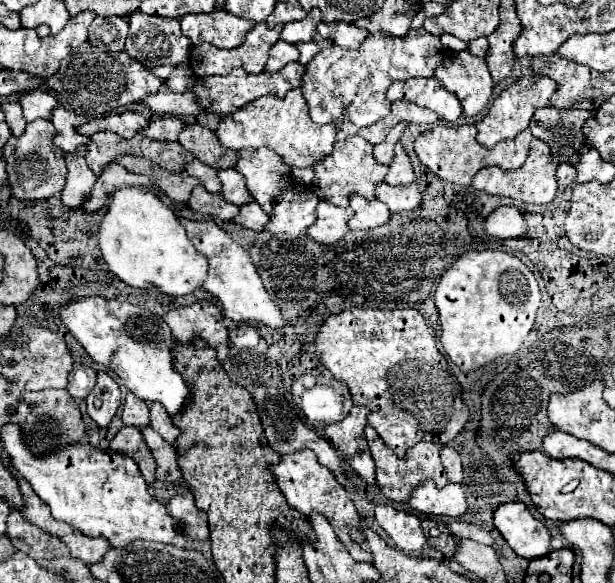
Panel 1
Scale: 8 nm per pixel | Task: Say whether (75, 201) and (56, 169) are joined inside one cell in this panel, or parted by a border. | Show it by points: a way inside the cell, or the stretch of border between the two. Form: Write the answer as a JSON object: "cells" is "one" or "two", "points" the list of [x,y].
{"cells":"two","points":[[60,194],[62,193],[64,186],[66,185],[67,178],[67,164],[65,154]]}

